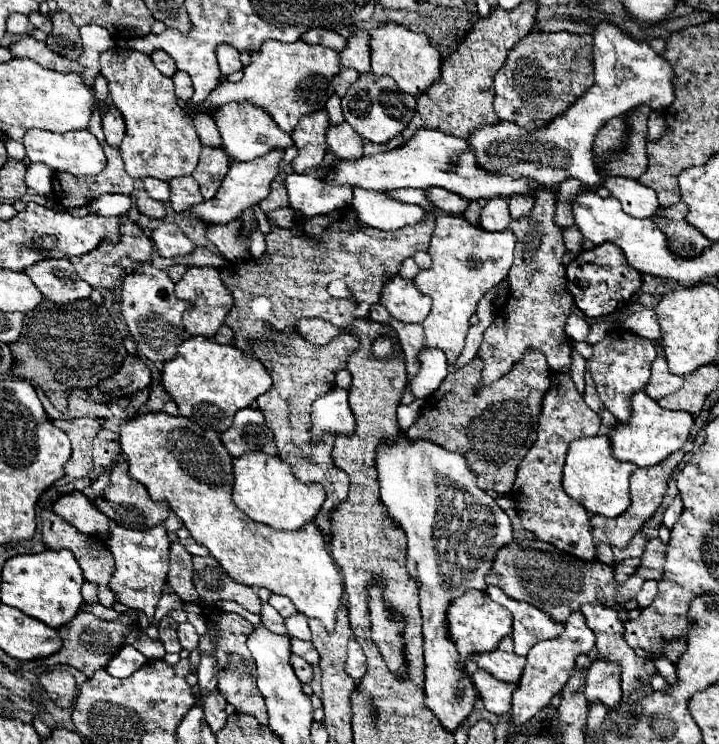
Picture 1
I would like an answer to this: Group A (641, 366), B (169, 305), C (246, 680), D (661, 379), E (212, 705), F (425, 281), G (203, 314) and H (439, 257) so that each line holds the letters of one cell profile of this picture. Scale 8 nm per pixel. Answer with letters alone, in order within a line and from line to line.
A
B
C
D
E
F H
G

